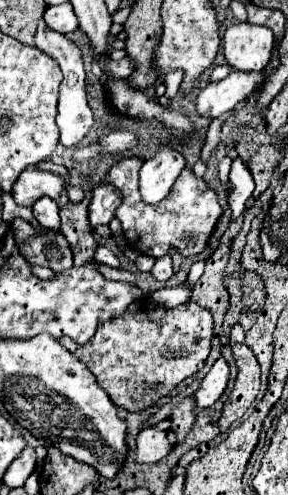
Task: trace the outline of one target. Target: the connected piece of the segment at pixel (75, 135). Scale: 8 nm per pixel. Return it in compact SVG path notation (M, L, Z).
M43 17L39 19L39 27L37 27L37 33L35 33L35 43L43 53L53 57L59 63L61 71L63 71L63 81L61 81L61 89L59 89L59 105L57 105L57 109L59 109L57 125L59 125L59 131L61 131L59 141L65 147L73 147L89 133L89 129L93 125L93 113L91 113L91 109L87 105L87 97L85 97L85 71L83 71L81 51L67 37L51 31L47 27L47 23L43 21Z

